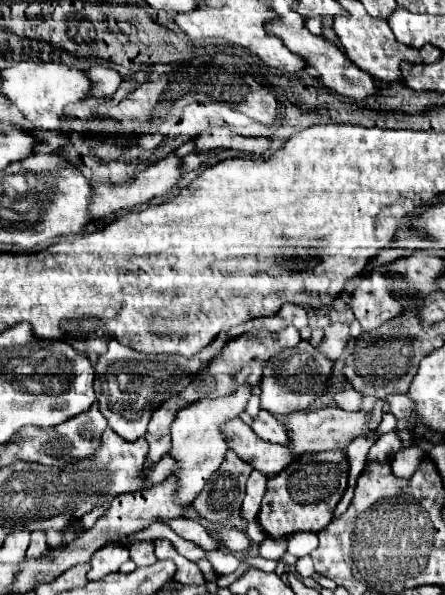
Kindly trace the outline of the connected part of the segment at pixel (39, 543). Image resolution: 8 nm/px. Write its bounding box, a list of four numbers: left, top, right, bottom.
[25,531,49,561]

